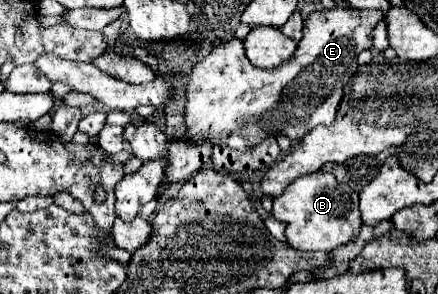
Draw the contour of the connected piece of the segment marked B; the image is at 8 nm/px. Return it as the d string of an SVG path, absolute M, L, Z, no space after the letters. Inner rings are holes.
M333 174L301 176L287 186L287 190L273 200L273 218L285 224L289 246L305 252L333 252L357 238L361 228L361 212L357 210L357 192L343 190L343 184Z

